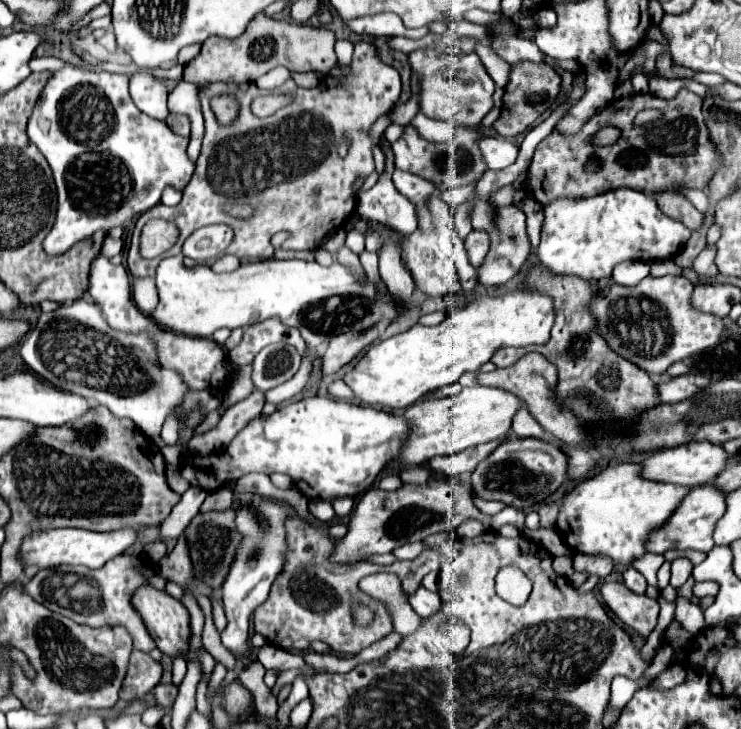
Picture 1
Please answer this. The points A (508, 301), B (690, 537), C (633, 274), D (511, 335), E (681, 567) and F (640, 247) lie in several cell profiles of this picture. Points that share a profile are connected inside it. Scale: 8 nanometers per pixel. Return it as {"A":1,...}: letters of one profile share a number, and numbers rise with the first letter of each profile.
{"A":1,"B":2,"C":3,"D":1,"E":4,"F":5}

